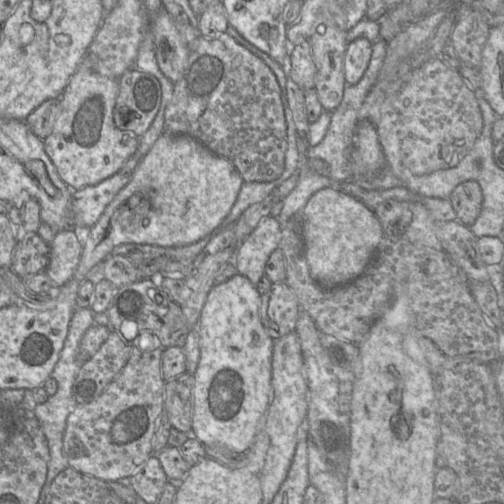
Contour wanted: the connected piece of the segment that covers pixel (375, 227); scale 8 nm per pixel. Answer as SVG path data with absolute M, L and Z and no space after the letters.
M332 186L314 193L301 212L305 257L312 278L323 288L345 285L371 264L384 231L373 210L359 199Z

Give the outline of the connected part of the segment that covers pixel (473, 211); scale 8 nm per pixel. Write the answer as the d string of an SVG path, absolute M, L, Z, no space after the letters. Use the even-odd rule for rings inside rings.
M468 180L457 185L450 195L456 220L466 226L472 225L480 214L483 194L480 185Z

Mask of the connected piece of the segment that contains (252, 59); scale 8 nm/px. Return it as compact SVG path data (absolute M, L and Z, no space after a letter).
M227 32L220 33L214 37L204 37L199 35L189 46L189 57L187 66L182 77L174 83L172 99L166 107L164 132L171 134L189 135L213 153L227 158L233 163L238 170L244 182L272 182L277 180L283 173L285 168L285 153L287 149L287 126L285 121L283 104L281 101L281 89L272 70L265 62L250 52L248 49L240 45Z

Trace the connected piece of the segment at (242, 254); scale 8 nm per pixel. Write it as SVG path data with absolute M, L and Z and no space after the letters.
M272 215L264 217L257 227L239 244L234 255L237 272L257 286L265 275L265 265L281 240L281 227Z

